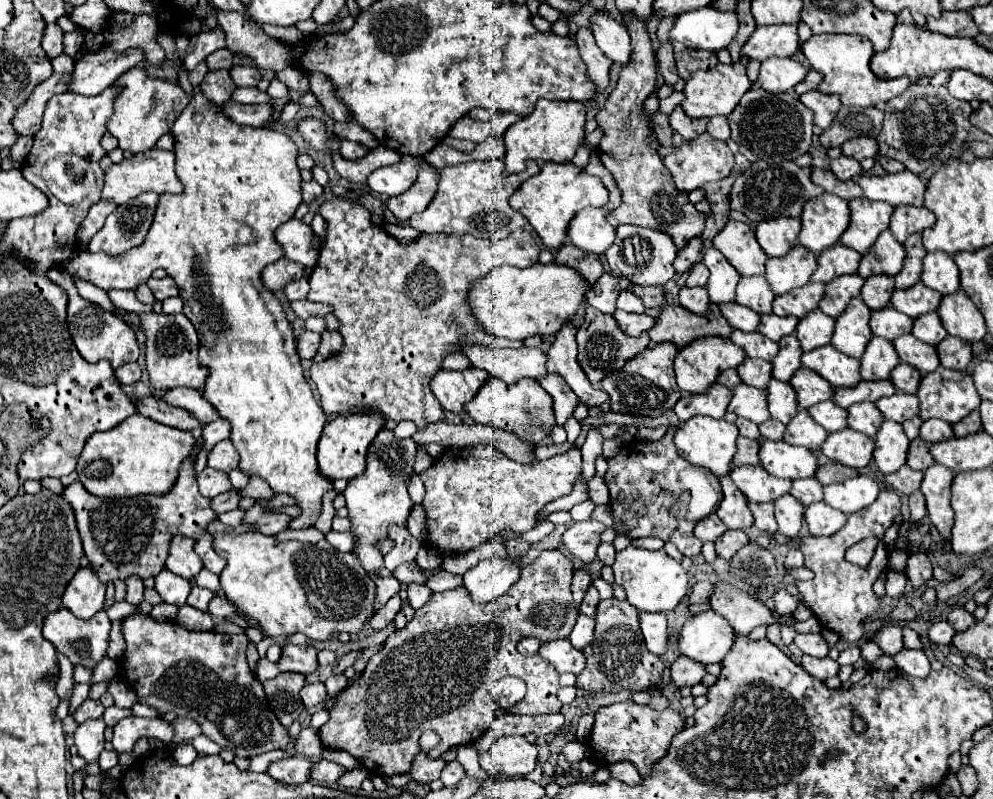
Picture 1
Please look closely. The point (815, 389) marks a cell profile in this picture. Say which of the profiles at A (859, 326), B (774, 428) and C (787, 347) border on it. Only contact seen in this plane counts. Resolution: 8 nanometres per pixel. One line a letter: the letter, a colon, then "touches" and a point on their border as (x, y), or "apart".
A: apart
B: apart
C: touches (794, 373)

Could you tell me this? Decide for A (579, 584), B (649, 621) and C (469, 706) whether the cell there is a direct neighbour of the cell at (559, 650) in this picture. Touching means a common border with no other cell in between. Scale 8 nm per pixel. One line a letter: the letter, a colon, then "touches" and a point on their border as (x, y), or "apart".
A: apart
B: apart
C: touches (549, 663)

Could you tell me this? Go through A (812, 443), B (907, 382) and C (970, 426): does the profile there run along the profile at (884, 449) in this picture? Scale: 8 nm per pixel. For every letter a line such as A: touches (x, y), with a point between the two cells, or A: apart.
A: apart
B: apart
C: apart

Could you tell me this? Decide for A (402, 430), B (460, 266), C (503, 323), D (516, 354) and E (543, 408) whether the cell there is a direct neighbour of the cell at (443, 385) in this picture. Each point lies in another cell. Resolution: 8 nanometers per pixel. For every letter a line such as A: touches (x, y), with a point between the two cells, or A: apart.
A: apart
B: touches (434, 393)
C: apart
D: touches (481, 369)
E: touches (475, 395)

